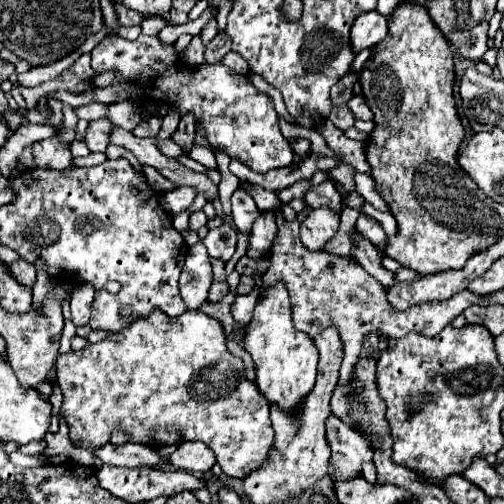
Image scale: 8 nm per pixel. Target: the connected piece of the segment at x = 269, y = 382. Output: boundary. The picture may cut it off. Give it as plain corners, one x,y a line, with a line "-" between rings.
276,282
262,292
244,334
244,350
254,360
258,390
268,398
268,402
276,402
284,412
294,410
314,386
318,350
308,334
294,328
284,282

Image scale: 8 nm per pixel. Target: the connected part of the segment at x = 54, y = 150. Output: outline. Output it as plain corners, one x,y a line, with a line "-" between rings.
58,134
32,144
32,154
34,154
34,166
40,166
40,168
66,170
72,164
70,146
64,144
58,138

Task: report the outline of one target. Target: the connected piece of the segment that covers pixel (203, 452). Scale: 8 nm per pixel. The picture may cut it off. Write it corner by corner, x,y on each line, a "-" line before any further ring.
182,442
176,452
168,460
176,470
186,470
186,472
208,472
214,464
216,458
212,456
210,450
202,442

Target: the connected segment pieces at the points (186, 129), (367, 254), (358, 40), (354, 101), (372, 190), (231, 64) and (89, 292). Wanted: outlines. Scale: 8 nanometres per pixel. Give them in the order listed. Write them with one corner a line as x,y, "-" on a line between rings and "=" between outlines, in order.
180,118
178,130
174,132
172,140
182,148
182,152
188,156
192,146
194,146
194,136
196,136
196,126
192,122
192,118
=
352,234
352,242
354,242
354,248
352,248
352,258
356,258
358,260
358,264
370,274
370,276
374,276
376,280
380,280
386,288
390,288
390,286
394,286
396,284
396,280
394,280
394,274
392,272
388,272
388,270
384,270
382,266
380,266
380,252
362,236
362,234
=
376,10
368,14
360,14
350,28
350,48
354,54
376,46
388,34
388,20
=
362,94
352,96
352,98
348,100
348,108
352,110
354,118
358,118
358,120
372,120
372,112
368,110
368,104
364,102
364,96
362,96
=
354,172
354,182
356,182
356,190
358,190
358,194
360,194
366,202
370,202
374,208
388,210
386,202
378,196
378,190
376,190
376,186
374,186
374,182
372,182
372,176
370,176
370,174
=
236,52
226,54
226,56
222,58
222,62
224,62
230,70
236,70
236,74
246,74
246,72
248,72
248,62
244,62
244,58
242,58
240,54
236,54
=
84,282
74,288
70,296
70,310
72,310
72,322
76,326
84,326
90,320
90,306
94,302
96,288
90,282

